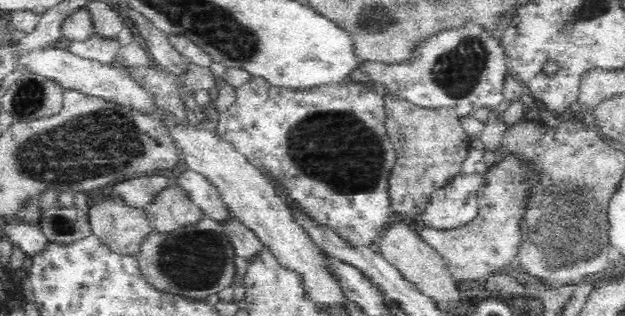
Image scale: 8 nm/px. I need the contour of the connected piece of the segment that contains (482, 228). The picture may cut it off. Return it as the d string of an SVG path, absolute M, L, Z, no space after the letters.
M506 156L492 165L486 173L483 185L477 190L478 216L456 229L440 230L415 225L419 238L443 258L456 282L478 281L487 278L509 265L515 259L520 242L519 220L523 213L523 200L527 197L526 186L534 182L531 172L515 156Z

